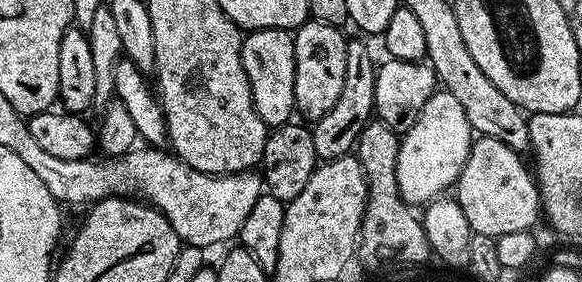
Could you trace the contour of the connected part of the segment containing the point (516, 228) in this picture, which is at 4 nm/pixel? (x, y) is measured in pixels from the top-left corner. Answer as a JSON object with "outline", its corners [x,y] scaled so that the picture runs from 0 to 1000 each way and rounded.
{"outline":[[[821,482],[809,500],[804,567],[784,649],[784,699],[816,826],[854,851],[873,823],[916,819],[924,773],[928,787],[924,652],[912,592],[897,571],[899,550],[859,496]]]}

